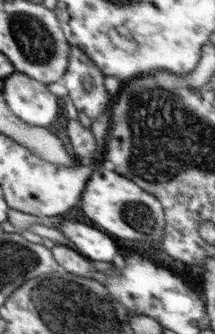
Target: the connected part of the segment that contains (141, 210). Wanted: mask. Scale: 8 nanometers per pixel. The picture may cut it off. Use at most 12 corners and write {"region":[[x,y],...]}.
{"region":[[97,166],[79,211],[120,241],[162,241],[163,207]]}

